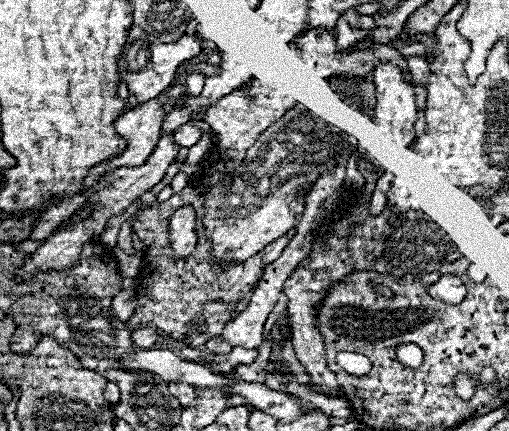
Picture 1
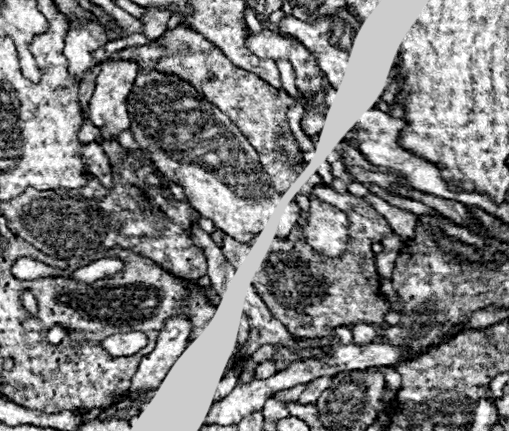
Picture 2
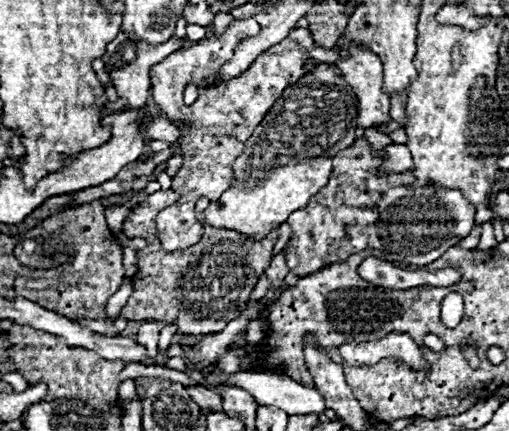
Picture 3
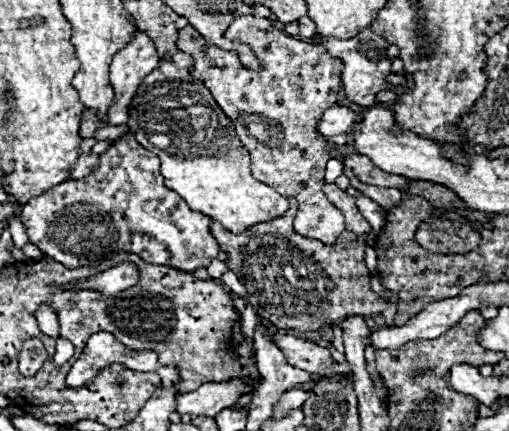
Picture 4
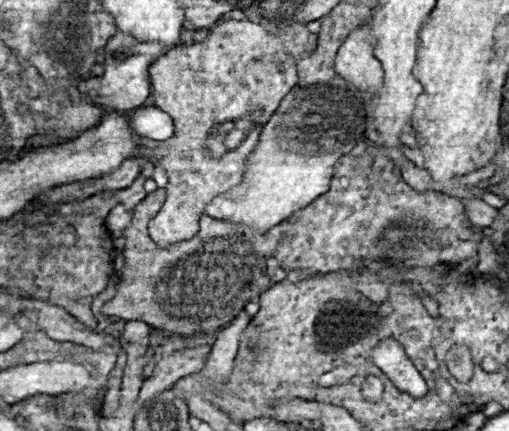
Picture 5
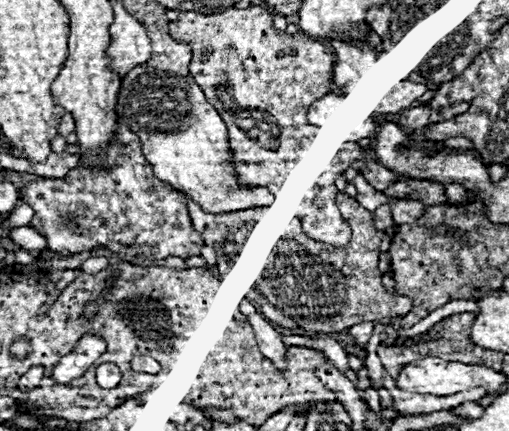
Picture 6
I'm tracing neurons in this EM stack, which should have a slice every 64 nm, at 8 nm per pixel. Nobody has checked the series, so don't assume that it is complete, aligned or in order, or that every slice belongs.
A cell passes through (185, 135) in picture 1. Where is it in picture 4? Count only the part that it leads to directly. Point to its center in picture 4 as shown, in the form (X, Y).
(337, 120)

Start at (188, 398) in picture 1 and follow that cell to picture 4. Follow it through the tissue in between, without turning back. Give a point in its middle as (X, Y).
(294, 399)

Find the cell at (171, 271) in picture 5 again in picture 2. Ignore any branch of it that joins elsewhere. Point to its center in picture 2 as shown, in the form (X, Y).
(314, 295)

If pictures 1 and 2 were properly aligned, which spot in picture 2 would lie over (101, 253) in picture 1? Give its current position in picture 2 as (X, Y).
(415, 252)

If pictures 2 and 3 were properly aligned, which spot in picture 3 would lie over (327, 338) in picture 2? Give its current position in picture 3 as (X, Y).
(184, 337)

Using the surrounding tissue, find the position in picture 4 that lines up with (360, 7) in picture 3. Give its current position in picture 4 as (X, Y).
(127, 10)

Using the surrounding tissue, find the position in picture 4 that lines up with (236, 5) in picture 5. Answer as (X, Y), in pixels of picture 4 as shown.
(257, 0)

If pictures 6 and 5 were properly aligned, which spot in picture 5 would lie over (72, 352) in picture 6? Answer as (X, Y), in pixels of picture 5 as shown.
(408, 366)

